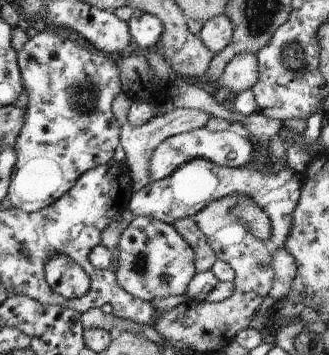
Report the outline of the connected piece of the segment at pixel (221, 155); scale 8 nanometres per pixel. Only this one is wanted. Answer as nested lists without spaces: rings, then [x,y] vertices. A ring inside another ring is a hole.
[[[206,127],[199,128],[170,136],[170,138],[158,143],[152,158],[150,158],[148,176],[152,181],[162,180],[162,178],[170,176],[172,172],[178,170],[182,164],[186,164],[195,158],[205,158],[218,166],[240,167],[249,164],[254,152],[256,150],[251,138],[240,129],[233,127],[224,132],[214,132]]]

